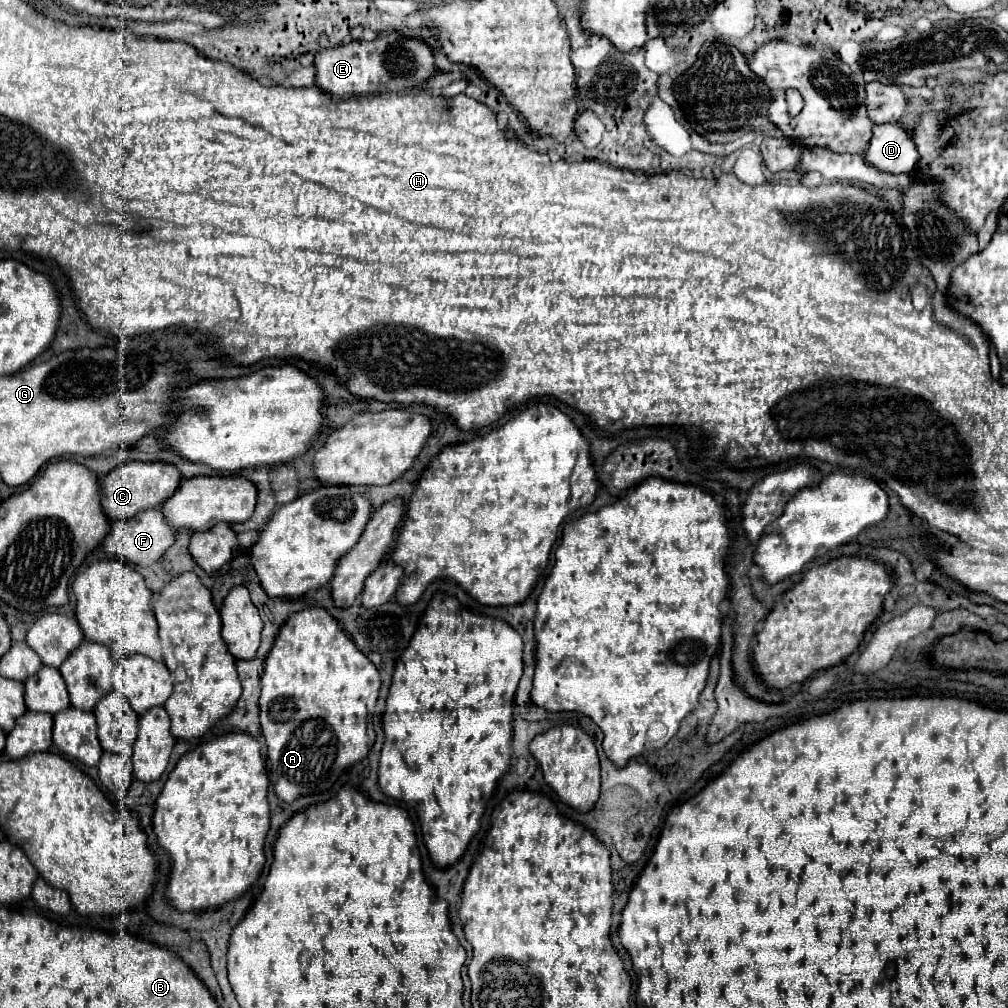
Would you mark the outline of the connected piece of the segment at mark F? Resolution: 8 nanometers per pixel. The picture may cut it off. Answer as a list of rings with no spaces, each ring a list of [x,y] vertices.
[[[158,509],[142,511],[136,517],[132,517],[130,521],[126,521],[126,525],[128,525],[126,529],[120,529],[118,523],[112,523],[112,529],[102,543],[102,549],[108,555],[118,555],[118,557],[132,561],[134,565],[148,567],[148,565],[156,563],[164,555],[164,551],[174,543],[174,531],[170,531],[170,527],[166,527],[166,523],[162,523],[162,515],[158,515]]]

